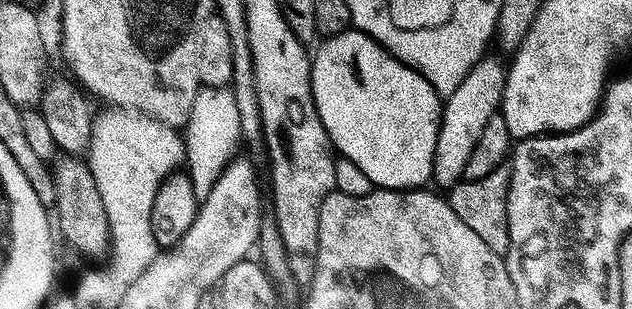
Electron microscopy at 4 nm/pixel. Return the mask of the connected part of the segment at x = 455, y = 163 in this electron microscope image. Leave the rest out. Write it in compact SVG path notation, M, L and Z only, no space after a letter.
M500 55L497 56L482 56L479 62L475 62L475 66L471 66L467 78L463 78L463 82L455 86L455 94L444 97L431 177L432 183L438 184L438 189L448 190L462 180L467 168L467 158L471 158L471 150L475 150L475 142L479 142L479 134L483 134L487 118L498 115L501 98L505 95L507 64L500 60Z

